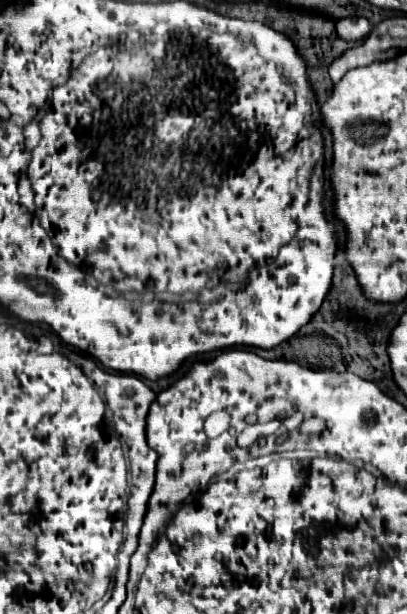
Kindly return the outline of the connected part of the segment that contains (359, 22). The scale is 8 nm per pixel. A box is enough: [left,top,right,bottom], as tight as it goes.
[336,17,372,41]

